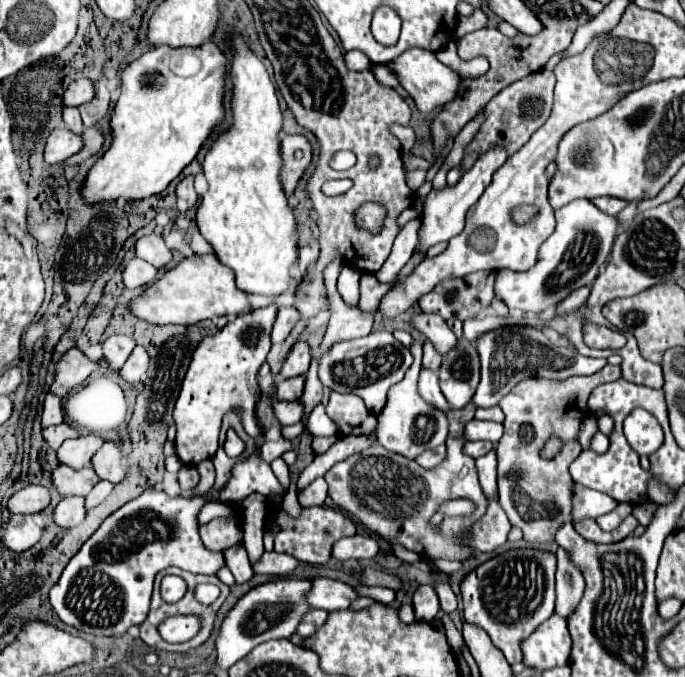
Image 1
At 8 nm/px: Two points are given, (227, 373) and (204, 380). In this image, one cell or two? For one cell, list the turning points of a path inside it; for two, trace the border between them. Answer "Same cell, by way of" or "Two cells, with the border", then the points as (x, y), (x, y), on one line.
Same cell, by way of (216, 374)

